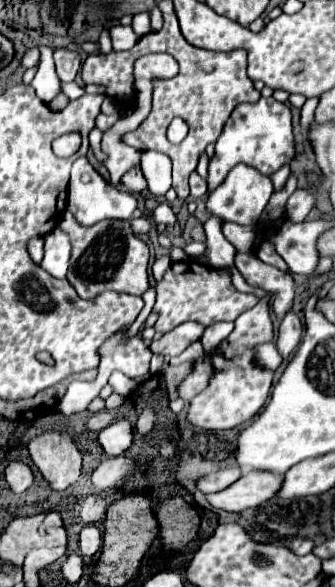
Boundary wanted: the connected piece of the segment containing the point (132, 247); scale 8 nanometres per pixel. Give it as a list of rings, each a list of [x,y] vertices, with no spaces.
[[[70,212],[58,224],[72,242],[74,264],[68,270],[68,282],[76,288],[80,298],[94,298],[102,290],[116,290],[142,296],[148,288],[148,246],[132,232],[130,220],[100,220],[90,228],[82,228]]]

